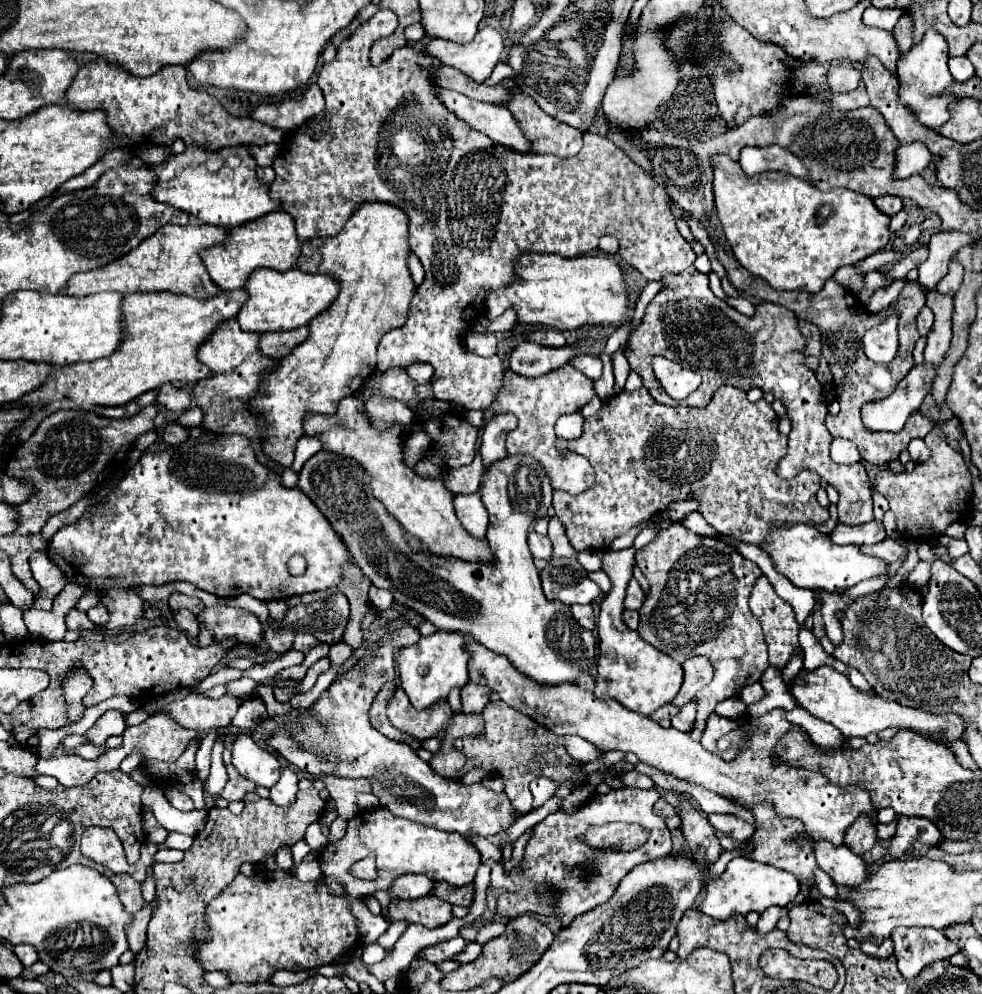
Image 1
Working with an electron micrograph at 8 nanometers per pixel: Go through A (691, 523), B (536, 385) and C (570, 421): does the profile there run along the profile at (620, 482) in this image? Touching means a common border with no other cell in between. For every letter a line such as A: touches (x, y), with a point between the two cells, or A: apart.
A: touches (708, 523)
B: touches (586, 459)
C: touches (577, 437)

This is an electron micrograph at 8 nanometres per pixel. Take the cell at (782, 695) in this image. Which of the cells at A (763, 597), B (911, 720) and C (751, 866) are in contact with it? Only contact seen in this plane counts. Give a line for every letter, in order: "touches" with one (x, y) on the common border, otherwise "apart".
A: touches (775, 666)
B: touches (792, 696)
C: apart

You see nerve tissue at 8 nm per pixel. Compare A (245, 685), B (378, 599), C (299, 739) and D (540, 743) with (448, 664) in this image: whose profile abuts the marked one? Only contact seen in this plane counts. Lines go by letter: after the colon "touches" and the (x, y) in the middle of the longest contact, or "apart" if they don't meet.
A: apart
B: apart
C: touches (397, 652)
D: apart

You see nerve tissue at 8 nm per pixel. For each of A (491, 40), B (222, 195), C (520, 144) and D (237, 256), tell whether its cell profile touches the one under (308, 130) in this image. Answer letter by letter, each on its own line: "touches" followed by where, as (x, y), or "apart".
A: touches (432, 56)
B: touches (275, 198)
C: touches (474, 128)
D: touches (295, 225)

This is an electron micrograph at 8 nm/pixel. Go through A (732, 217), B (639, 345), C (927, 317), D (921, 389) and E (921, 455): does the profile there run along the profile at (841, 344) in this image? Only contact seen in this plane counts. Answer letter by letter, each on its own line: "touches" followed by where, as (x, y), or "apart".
A: touches (770, 284)
B: touches (779, 304)
C: touches (915, 321)
D: touches (881, 399)
E: touches (913, 439)

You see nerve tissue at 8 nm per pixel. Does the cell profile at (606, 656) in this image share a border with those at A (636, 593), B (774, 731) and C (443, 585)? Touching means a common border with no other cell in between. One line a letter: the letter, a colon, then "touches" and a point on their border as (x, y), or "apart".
A: touches (626, 593)
B: touches (621, 704)
C: touches (596, 654)

